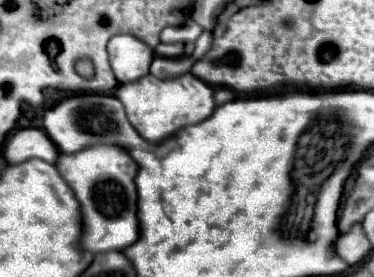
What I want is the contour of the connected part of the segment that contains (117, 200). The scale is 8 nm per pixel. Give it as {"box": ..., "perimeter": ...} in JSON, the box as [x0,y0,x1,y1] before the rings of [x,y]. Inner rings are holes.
{"box":[55,144,137,252],"perimeter":[[[93,144],[75,154],[59,154],[55,168],[61,172],[63,180],[75,192],[81,204],[81,248],[85,252],[109,252],[123,250],[137,240],[137,162],[125,152],[125,148],[115,144]]]}

